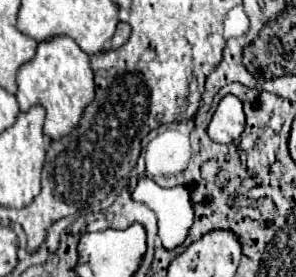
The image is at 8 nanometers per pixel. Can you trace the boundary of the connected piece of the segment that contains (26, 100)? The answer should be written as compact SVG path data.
M57 36L49 42L37 46L37 54L31 62L21 66L17 74L17 102L21 112L27 112L33 106L43 106L47 112L45 118L45 136L49 140L61 140L69 136L81 122L85 108L95 98L93 72L89 66L89 56L75 44L69 36Z

